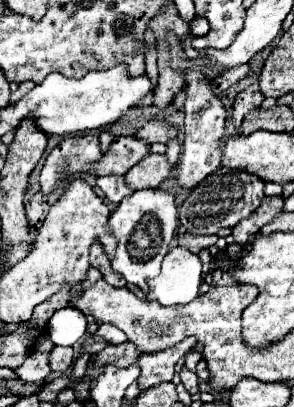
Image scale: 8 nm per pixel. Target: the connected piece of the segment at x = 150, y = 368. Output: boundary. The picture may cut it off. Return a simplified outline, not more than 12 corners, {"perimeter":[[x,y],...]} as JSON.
{"perimeter":[[194,336],[142,354],[140,390],[170,382],[176,362],[196,344]]}

